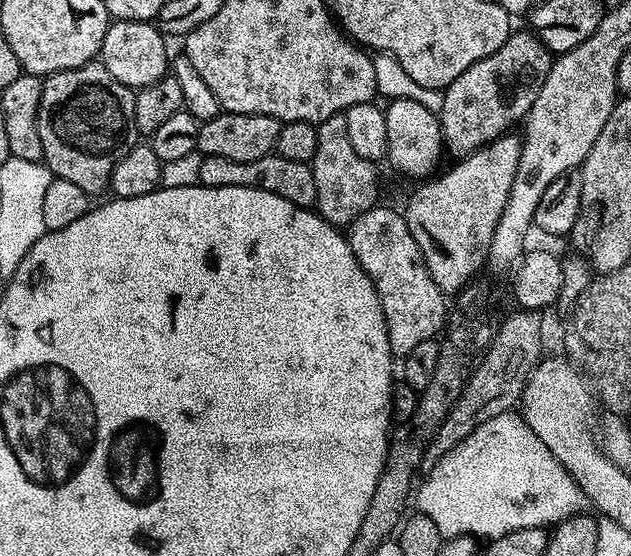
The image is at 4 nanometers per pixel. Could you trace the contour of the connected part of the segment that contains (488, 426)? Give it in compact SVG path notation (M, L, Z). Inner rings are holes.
M512 410L481 423L460 446L439 457L435 464L422 486L417 487L417 509L435 522L444 538L472 535L491 540L513 530L548 528L573 515L581 515L590 504L579 484L560 466L560 462L556 462L548 446L532 433L522 416Z

